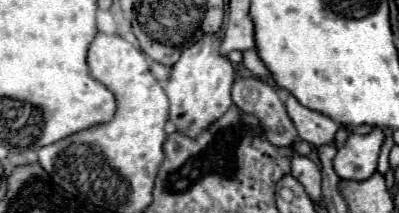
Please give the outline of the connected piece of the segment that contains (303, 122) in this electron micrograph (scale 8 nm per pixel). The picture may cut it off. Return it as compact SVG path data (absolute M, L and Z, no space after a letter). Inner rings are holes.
M288 96L286 108L288 108L288 116L292 118L292 122L298 130L300 140L306 140L306 142L314 144L316 148L334 142L334 136L336 136L340 124L336 124L330 116L302 106L294 96Z

